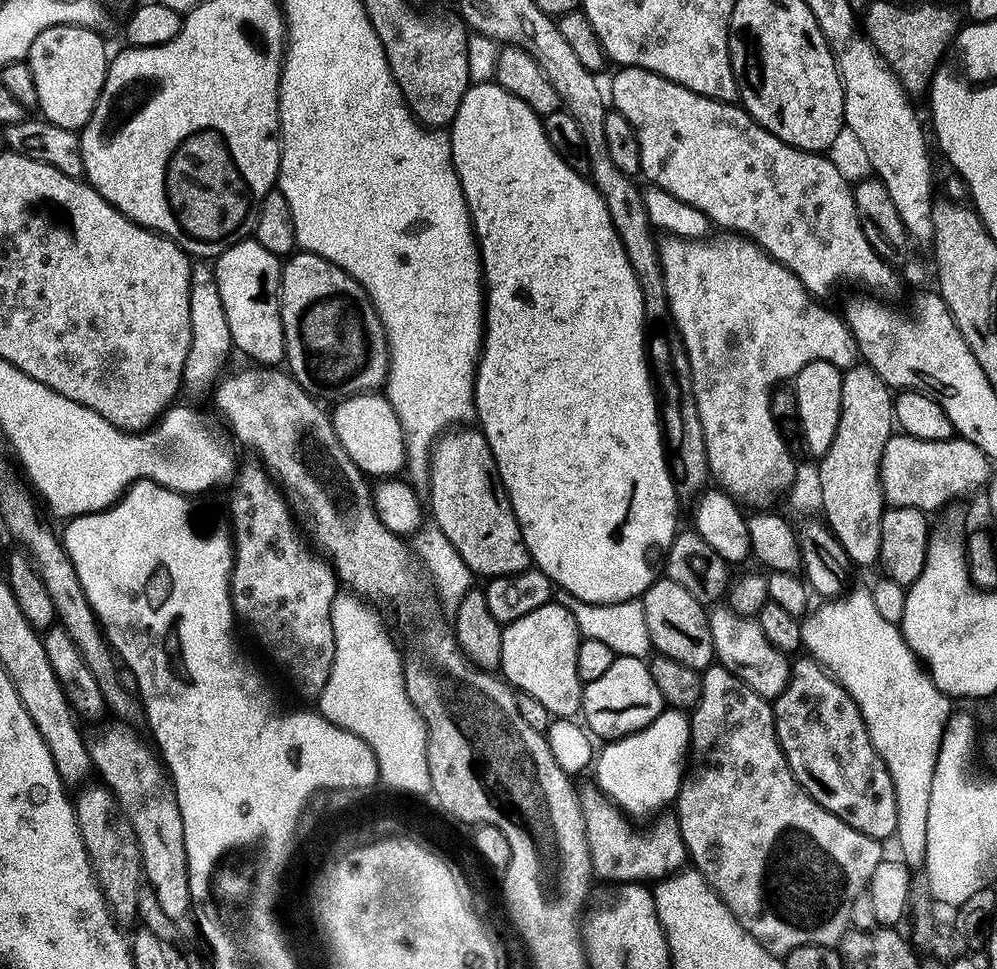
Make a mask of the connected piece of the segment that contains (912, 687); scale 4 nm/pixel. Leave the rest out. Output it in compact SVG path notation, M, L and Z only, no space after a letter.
M867 587L856 588L845 591L843 594L835 597L825 599L820 602L820 605L813 607L811 611L803 617L802 620L802 645L806 649L807 655L811 656L813 660L820 663L836 681L842 685L850 694L850 698L854 698L854 702L858 706L858 710L862 714L862 718L866 722L867 733L870 734L871 744L874 746L879 757L882 758L890 772L891 781L894 782L895 788L895 804L898 806L898 822L896 823L895 839L900 848L900 858L904 861L911 871L916 874L927 867L928 859L928 824L929 824L929 799L931 795L932 776L934 775L934 768L939 753L939 746L943 736L943 730L947 724L947 720L954 709L951 697L945 695L944 692L938 690L932 677L927 673L924 666L917 659L916 655L909 648L904 636L900 632L900 627L897 624L887 622L886 618L881 616L879 611L875 609L874 600L871 591Z

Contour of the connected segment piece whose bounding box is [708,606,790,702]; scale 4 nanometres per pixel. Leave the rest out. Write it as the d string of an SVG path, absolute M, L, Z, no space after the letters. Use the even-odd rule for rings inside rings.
M716 606L708 613L710 634L714 638L716 660L726 670L730 670L750 690L758 690L768 701L773 701L782 694L788 685L790 660L770 642L766 642L766 634L762 634L762 626L751 616L742 616L729 606ZM722 607L722 608L720 608Z

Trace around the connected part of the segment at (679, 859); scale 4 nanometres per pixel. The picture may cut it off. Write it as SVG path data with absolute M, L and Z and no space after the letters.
M581 787L579 794L588 849L592 855L592 870L599 879L601 876L604 880L616 880L615 882L659 882L675 876L689 863L688 847L684 844L680 821L675 815L661 815L661 820L649 832L639 832L628 821L631 819L625 815L620 805L612 803L599 788Z

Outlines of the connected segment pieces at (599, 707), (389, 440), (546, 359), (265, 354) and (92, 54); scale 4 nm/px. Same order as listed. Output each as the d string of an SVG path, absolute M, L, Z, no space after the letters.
M617 656L614 666L610 666L602 678L594 678L594 682L584 685L583 723L593 737L601 736L604 742L620 740L642 730L654 722L654 718L658 718L665 708L662 694L658 694L658 686L654 686L648 664L638 658Z
M360 392L356 396L345 396L339 401L336 409L331 409L334 434L338 434L338 442L346 454L350 454L353 462L372 478L392 478L403 473L406 468L404 454L404 435L402 422L398 422L398 414L394 414L394 406L390 406L387 395L375 392Z
M473 83L466 90L458 106L458 114L450 125L450 139L452 165L472 216L472 231L476 234L484 274L484 347L480 349L480 358L476 362L475 419L486 442L490 442L502 486L514 506L532 564L542 569L552 579L553 585L574 594L574 598L582 598L582 602L613 604L643 597L644 591L658 578L661 561L677 536L678 497L672 481L670 460L666 455L666 436L664 440L660 433L660 416L656 413L657 393L646 355L642 290L614 230L610 210L606 210L591 179L583 171L572 168L556 152L547 138L541 116L530 110L522 98L510 94L510 90L498 83Z
M254 238L239 240L214 260L216 285L222 294L226 322L230 322L232 347L260 366L276 366L285 359L284 327L280 317L281 267L281 257L270 254L270 250Z
M80 24L50 26L34 38L26 63L34 74L34 87L38 90L38 112L54 126L79 130L86 126L106 82L110 52L104 49L101 33Z

